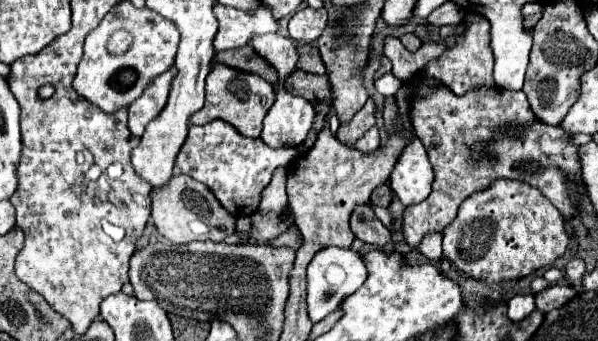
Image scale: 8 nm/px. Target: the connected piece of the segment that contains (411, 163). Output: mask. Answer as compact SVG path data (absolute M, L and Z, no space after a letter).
M414 138L396 162L390 174L390 186L404 206L414 206L430 196L432 180L434 172L426 148Z

